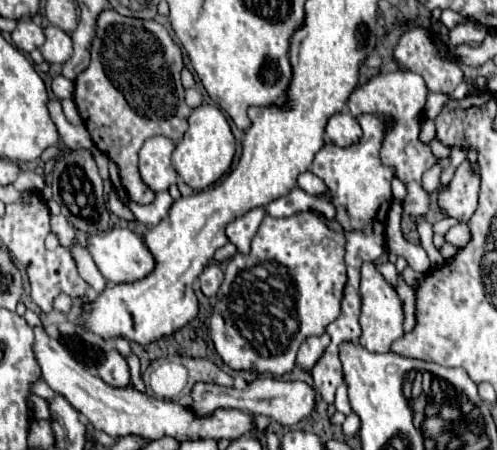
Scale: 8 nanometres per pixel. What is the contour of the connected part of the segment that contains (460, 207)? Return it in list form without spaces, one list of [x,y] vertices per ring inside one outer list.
[[[463,161],[455,169],[453,179],[447,185],[439,187],[437,203],[439,203],[441,211],[447,217],[453,217],[461,223],[469,221],[469,217],[477,209],[479,185],[481,185],[481,173],[479,173],[477,163]]]

